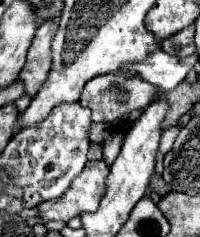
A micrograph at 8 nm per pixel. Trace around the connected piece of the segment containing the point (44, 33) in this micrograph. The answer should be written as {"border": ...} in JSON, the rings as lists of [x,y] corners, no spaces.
{"border":[[[56,18],[44,20],[36,32],[36,38],[32,40],[32,46],[28,50],[28,60],[20,72],[20,80],[26,86],[26,94],[34,96],[44,80],[48,78],[48,72],[52,68],[52,38],[56,36],[58,22]]]}

